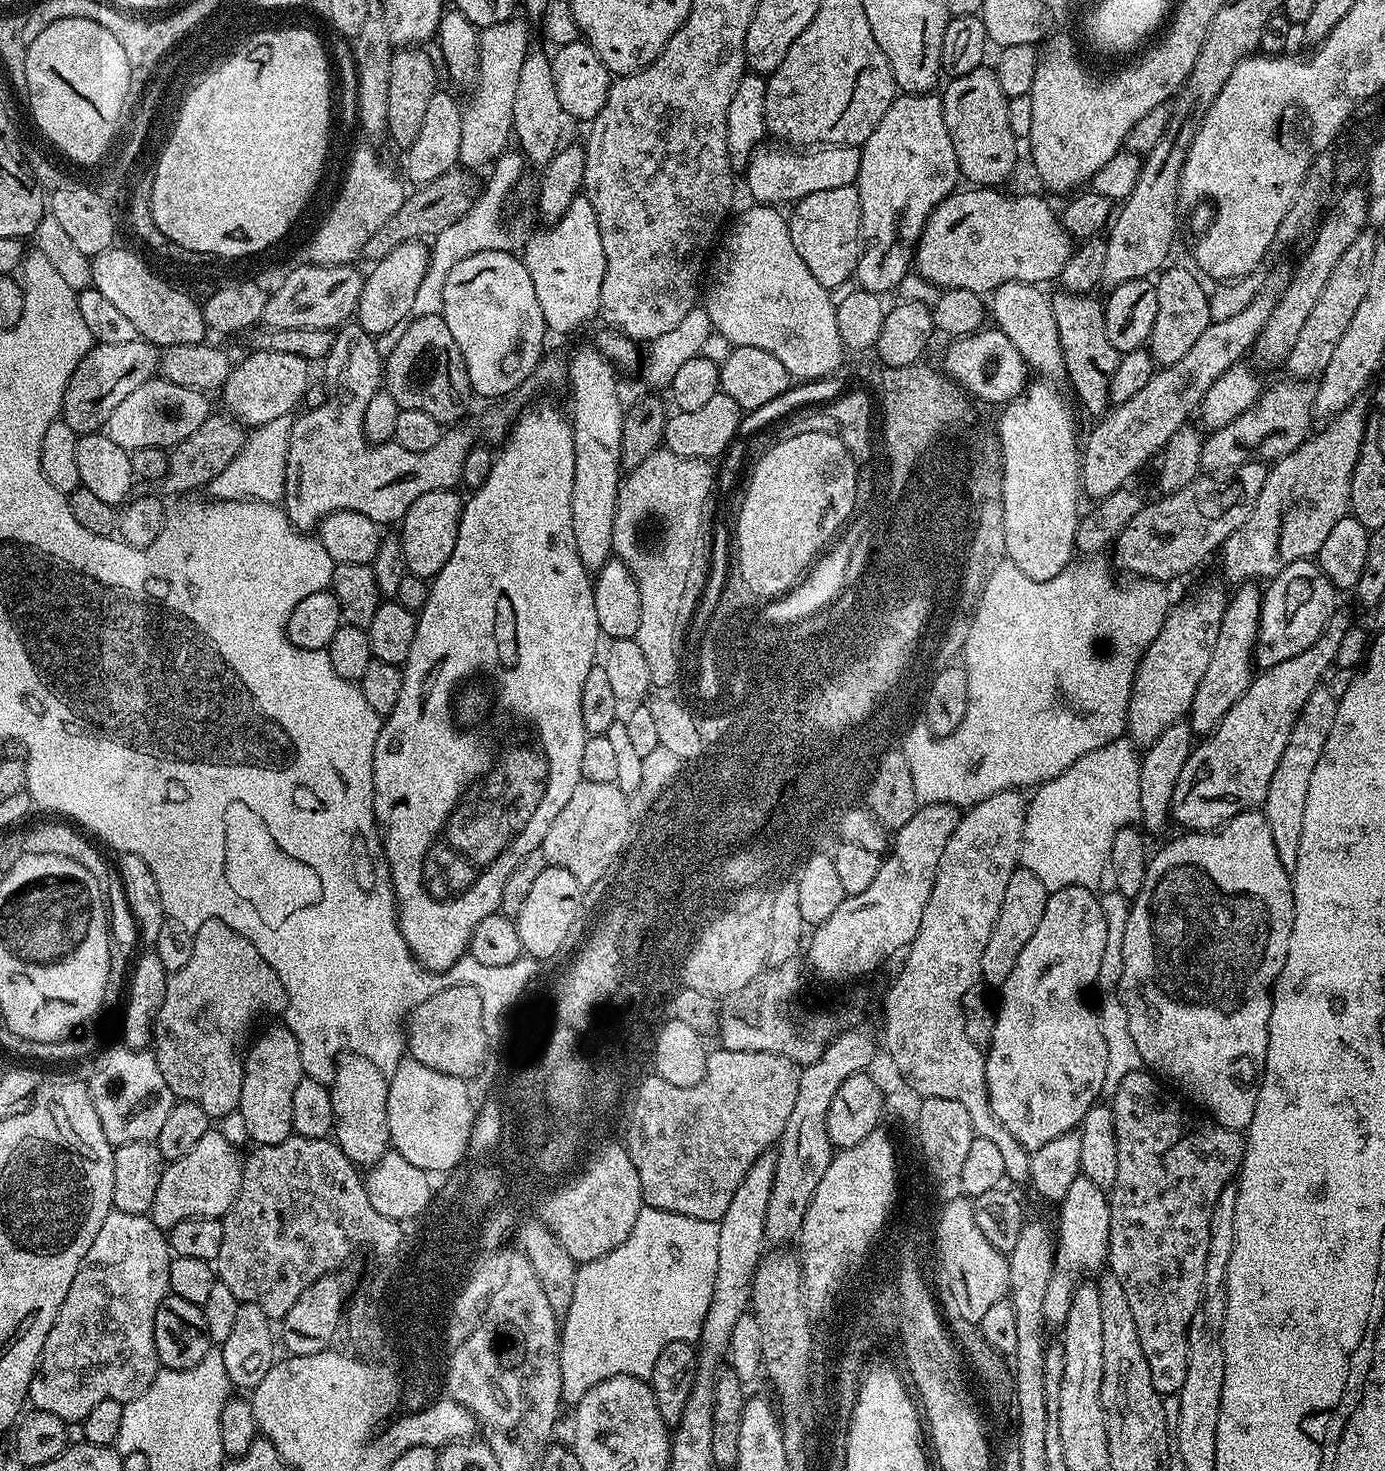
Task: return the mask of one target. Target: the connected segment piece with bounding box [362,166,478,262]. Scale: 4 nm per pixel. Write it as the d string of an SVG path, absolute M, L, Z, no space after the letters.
M457 166L442 174L442 178L434 178L434 182L419 185L413 191L416 193L413 196L411 193L402 202L402 206L398 206L398 214L392 215L391 223L385 224L378 233L371 235L370 242L366 242L363 250L363 259L368 259L368 262L381 260L386 258L386 254L390 254L390 250L406 242L434 238L439 232L446 230L446 226L454 226L454 222L458 222L458 218L462 218L470 210L478 195L478 180L476 184L472 176L475 175L471 171Z

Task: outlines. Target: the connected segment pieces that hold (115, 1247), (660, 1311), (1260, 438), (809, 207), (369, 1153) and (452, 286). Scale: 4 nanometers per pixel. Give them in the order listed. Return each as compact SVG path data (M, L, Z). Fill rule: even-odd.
M115 1210L106 1214L106 1219L102 1221L102 1227L98 1229L98 1234L94 1237L94 1242L90 1242L90 1250L86 1250L86 1258L78 1266L78 1274L74 1274L74 1282L70 1282L70 1290L66 1294L66 1302L62 1302L62 1310L58 1310L58 1318L46 1338L46 1346L40 1355L40 1362L36 1365L36 1373L28 1387L27 1403L35 1411L54 1414L62 1418L65 1422L84 1421L86 1414L98 1406L98 1402L106 1402L106 1398L129 1401L138 1398L154 1382L157 1372L162 1365L156 1356L154 1346L154 1314L158 1314L158 1306L163 1302L165 1296L169 1295L170 1266L174 1253L169 1245L165 1229L158 1227L148 1214L126 1214Z
M641 1207L638 1222L630 1230L630 1238L610 1254L597 1260L585 1260L576 1269L574 1298L562 1316L560 1365L564 1399L575 1402L598 1382L615 1376L651 1377L658 1354L670 1342L696 1342L702 1334L706 1310L714 1294L714 1278L718 1274L718 1230L715 1220L690 1218L677 1212Z
M1283 378L1273 388L1265 387L1258 402L1226 426L1204 436L1200 467L1205 473L1231 473L1244 464L1275 462L1299 448L1313 429L1316 384L1308 378Z
M838 186L838 190L818 190L806 198L795 201L787 217L790 242L798 250L806 270L831 290L852 280L856 263L860 260L862 233L860 230L860 195L854 186ZM796 208L796 209L795 209Z
M341 1055L330 1091L334 1106L334 1139L337 1146L357 1166L377 1164L390 1150L388 1123L386 1122L386 1098L389 1077L372 1060L365 1056Z
M487 248L484 252L470 254L470 258L462 258L446 277L442 306L444 321L450 326L450 334L454 334L454 342L458 342L458 350L462 350L466 374L470 374L472 390L477 397L508 396L527 376L529 379L535 373L536 365L546 352L546 329L542 306L538 306L538 297L534 294L534 282L530 282L530 274L519 255Z

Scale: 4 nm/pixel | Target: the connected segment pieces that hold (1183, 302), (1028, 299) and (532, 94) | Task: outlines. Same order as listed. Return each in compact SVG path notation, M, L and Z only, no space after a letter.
M1165 267L1154 280L1158 294L1158 315L1154 317L1154 330L1148 337L1147 347L1153 360L1160 366L1173 364L1178 362L1178 358L1183 358L1186 350L1190 350L1190 346L1194 346L1194 342L1201 336L1202 330L1206 330L1206 326L1213 321L1209 293L1204 292L1200 285L1201 277L1191 267L1172 267Z
M1006 282L995 289L990 296L990 314L993 323L1006 334L1010 342L1017 347L1031 371L1040 372L1048 380L1065 375L1062 358L1061 339L1058 338L1058 326L1053 316L1051 299L1039 285Z
M529 51L522 71L519 73L518 87L515 89L512 131L519 151L529 161L547 160L562 147L560 135L564 132L566 117L562 110L562 102L558 102L558 86L554 86L554 70L552 56L549 53Z

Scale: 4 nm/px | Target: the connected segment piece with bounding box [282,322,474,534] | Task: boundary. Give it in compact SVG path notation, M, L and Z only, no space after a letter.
M348 322L333 335L332 348L322 360L322 366L324 388L328 393L317 408L309 412L301 411L293 419L290 450L286 454L286 490L282 507L295 528L305 534L311 533L331 512L357 512L366 514L366 518L381 526L395 525L403 520L406 510L410 510L410 506L414 506L422 494L430 494L430 490L455 489L461 483L460 475L466 454L474 446L471 434L460 428L464 426L452 426L441 431L438 446L425 452L411 452L395 442L373 444L365 436L366 402L370 402L374 391L372 380L381 379L382 357L376 348L375 339L362 330L359 322Z

